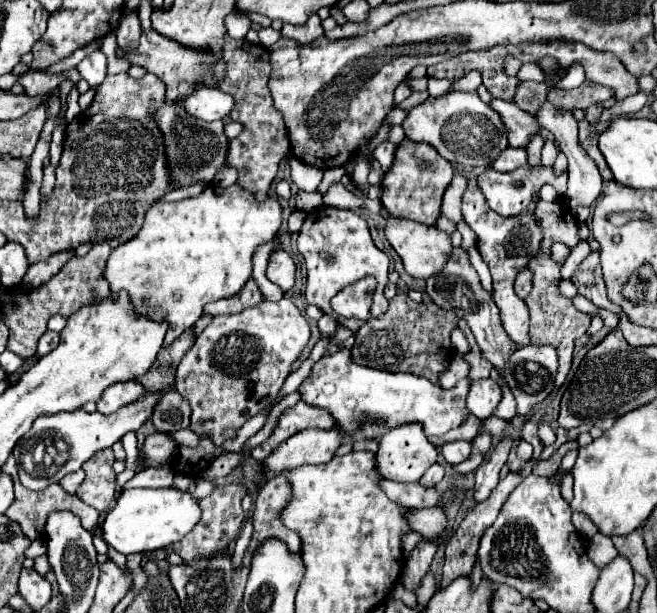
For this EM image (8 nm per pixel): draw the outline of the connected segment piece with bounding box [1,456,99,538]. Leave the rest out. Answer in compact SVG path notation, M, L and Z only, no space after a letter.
M13 456L3 464L1 470L5 470L7 474L11 474L11 476L13 476L13 482L15 482L15 500L13 500L13 504L7 508L5 516L9 516L13 522L19 522L19 526L23 528L23 532L25 532L29 538L43 538L43 536L45 536L45 518L47 518L53 510L65 510L65 508L67 508L69 512L77 514L77 516L81 518L83 526L85 526L89 532L95 530L95 524L99 522L99 514L97 514L91 506L87 506L85 502L81 502L77 496L67 494L59 484L47 486L47 488L41 490L41 492L31 492L31 490L27 490L27 488L23 488L21 482L19 482L19 478L17 478L17 466L15 466L15 458L13 458Z

